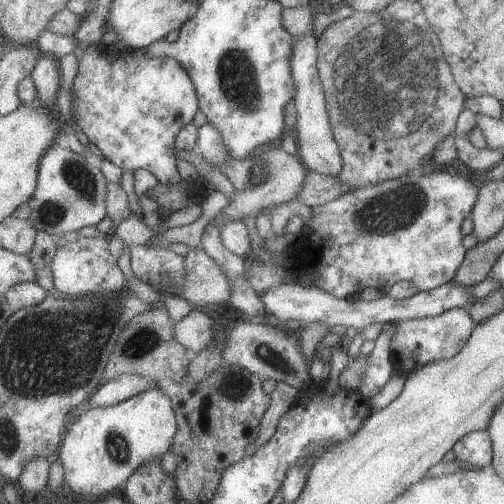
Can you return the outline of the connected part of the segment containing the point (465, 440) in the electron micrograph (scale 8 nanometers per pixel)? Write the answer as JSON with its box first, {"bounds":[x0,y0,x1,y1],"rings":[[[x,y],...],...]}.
{"bounds":[453,430,494,468],"rings":[[[489,430],[472,431],[457,442],[453,451],[457,460],[475,468],[489,466],[494,459],[492,435]]]}

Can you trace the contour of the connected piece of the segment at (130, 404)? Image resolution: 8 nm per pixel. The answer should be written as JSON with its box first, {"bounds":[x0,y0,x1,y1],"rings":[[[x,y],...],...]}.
{"bounds":[58,388,178,499],"rings":[[[160,388],[146,390],[113,406],[91,407],[74,420],[64,437],[58,461],[64,469],[66,490],[77,499],[104,499],[109,495],[124,493],[127,481],[137,469],[168,454],[167,450],[172,447],[178,431],[178,418],[172,397]]]}

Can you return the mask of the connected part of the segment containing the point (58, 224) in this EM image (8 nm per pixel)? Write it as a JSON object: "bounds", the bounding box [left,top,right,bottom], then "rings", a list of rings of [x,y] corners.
{"bounds":[28,144,109,239],"rings":[[[55,144],[41,158],[38,187],[28,202],[32,210],[30,219],[39,232],[46,232],[57,239],[85,226],[97,226],[109,215],[107,188],[107,176],[95,161]]]}

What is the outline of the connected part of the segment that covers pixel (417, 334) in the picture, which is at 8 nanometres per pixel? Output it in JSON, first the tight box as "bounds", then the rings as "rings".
{"bounds":[391,307,476,376],"rings":[[[465,307],[453,308],[434,317],[399,321],[397,332],[391,340],[394,366],[408,376],[431,362],[449,360],[457,356],[468,345],[476,325],[476,319]]]}

